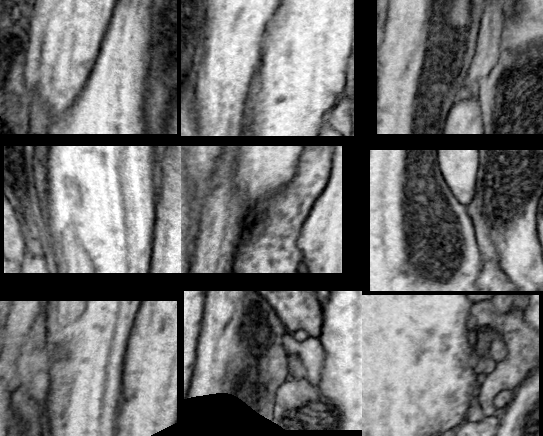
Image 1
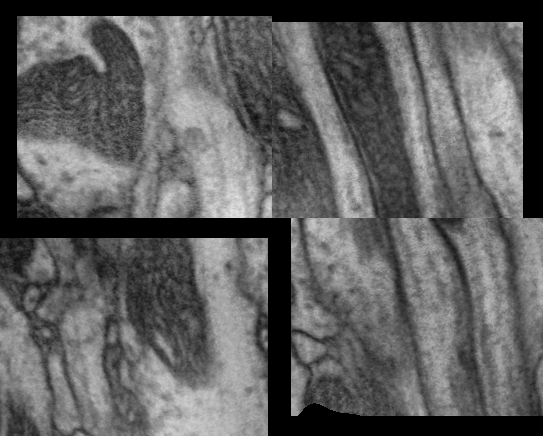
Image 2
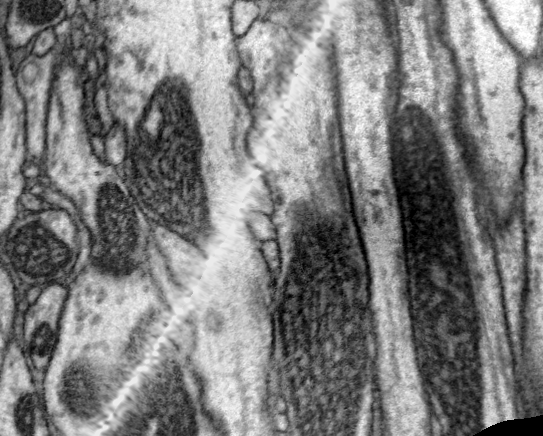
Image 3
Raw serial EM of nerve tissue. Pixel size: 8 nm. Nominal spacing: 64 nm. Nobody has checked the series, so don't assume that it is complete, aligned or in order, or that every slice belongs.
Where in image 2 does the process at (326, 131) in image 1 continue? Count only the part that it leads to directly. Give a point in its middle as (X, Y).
(271, 204)

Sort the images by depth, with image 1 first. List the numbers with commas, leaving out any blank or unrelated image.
1, 3, 2

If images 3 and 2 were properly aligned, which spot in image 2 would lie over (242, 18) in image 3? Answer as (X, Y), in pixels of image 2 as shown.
(305, 348)

